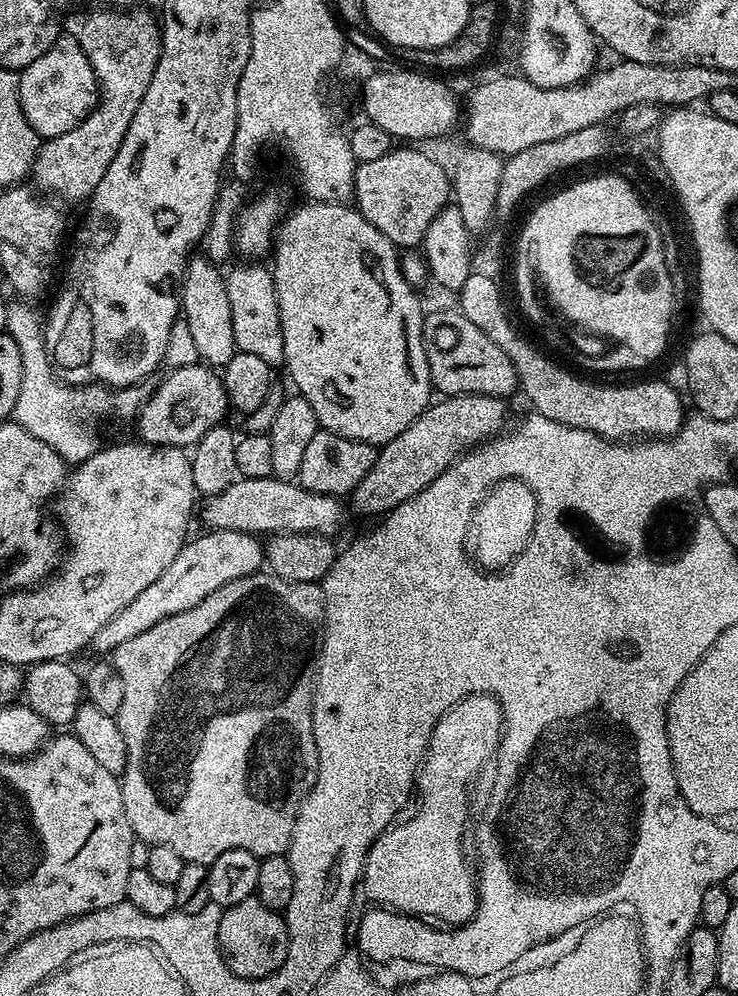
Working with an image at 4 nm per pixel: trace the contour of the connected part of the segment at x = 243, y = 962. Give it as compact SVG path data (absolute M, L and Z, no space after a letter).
M258 899L243 900L223 909L216 935L220 955L234 974L247 980L272 976L288 957L288 922L281 913L262 906Z

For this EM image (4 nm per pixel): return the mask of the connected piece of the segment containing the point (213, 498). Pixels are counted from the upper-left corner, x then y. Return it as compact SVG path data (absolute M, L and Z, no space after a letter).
M273 475L266 478L237 478L228 488L219 489L209 495L208 509L204 516L208 519L207 527L212 530L234 530L235 532L272 532L270 534L332 534L340 524L340 500L322 492L312 492L303 488L299 482L281 480Z

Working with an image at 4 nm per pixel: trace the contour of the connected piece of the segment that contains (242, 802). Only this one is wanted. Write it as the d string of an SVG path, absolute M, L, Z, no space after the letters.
M257 574L255 576L247 576L246 578L238 578L226 582L226 586L222 586L218 590L214 590L214 594L210 594L206 598L202 598L202 602L198 602L196 606L190 606L190 610L182 610L173 616L166 616L159 620L154 626L150 626L148 630L130 638L126 642L117 644L110 652L110 663L115 669L116 675L120 677L122 684L122 704L117 710L116 725L122 730L122 738L126 742L126 766L122 775L119 777L120 789L122 790L122 802L126 810L126 818L132 827L133 837L137 841L145 840L145 845L161 844L162 846L170 846L170 850L176 853L187 863L190 864L206 864L212 865L215 860L222 854L226 854L226 850L234 850L241 848L247 852L252 852L257 858L266 856L282 856L285 855L292 841L294 834L294 826L296 825L296 815L300 813L300 803L306 798L306 794L314 786L316 775L318 774L318 750L314 742L314 722L312 721L312 698L314 695L314 681L318 675L318 645L322 640L324 630L324 589L319 583L307 584L306 582L294 582L293 580L283 580L282 577L275 574Z

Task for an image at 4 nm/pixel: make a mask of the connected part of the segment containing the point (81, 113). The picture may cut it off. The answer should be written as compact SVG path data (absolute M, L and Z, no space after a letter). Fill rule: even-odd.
M57 43L55 48L46 50L46 54L42 54L42 58L34 58L34 62L30 62L30 66L26 66L19 73L20 105L32 128L42 138L61 136L74 130L98 104L98 83L92 69L93 61L90 59L89 53L85 52L79 43L64 43Z

